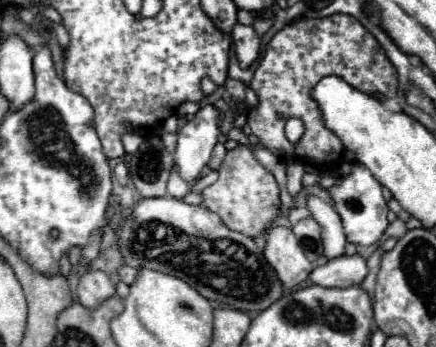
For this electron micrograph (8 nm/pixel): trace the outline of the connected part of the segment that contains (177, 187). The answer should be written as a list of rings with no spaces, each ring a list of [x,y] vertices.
[[[174,168],[174,170],[172,170],[172,176],[170,176],[170,180],[168,180],[168,196],[170,196],[170,198],[176,198],[176,200],[182,200],[188,190],[190,190],[190,186],[178,176],[178,172],[176,172],[176,168]]]

